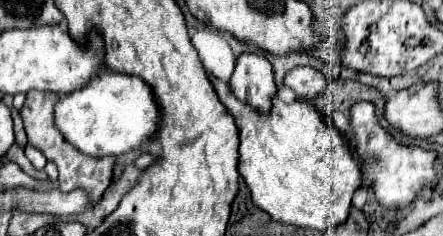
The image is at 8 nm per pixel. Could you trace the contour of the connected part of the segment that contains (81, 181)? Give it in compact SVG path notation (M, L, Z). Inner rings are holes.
M28 92L26 94L26 102L20 110L20 116L24 120L24 130L28 136L28 144L36 146L50 162L54 162L58 166L58 188L62 192L70 192L76 188L88 190L88 198L92 198L92 202L98 202L104 194L104 190L110 186L112 176L114 176L115 157L105 156L95 158L80 154L74 146L68 146L68 142L60 136L60 132L54 128L52 122L52 114L54 114L54 104L58 102L58 94L52 92Z

